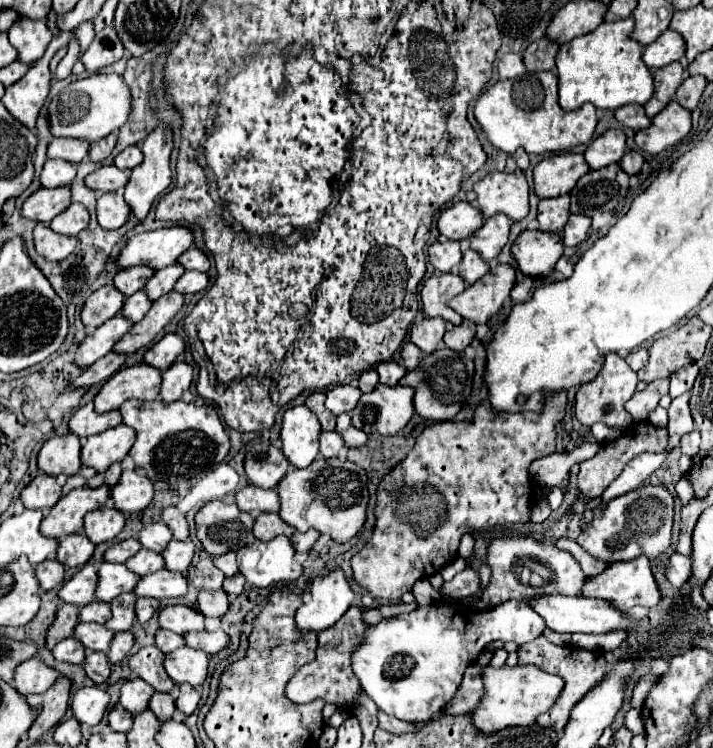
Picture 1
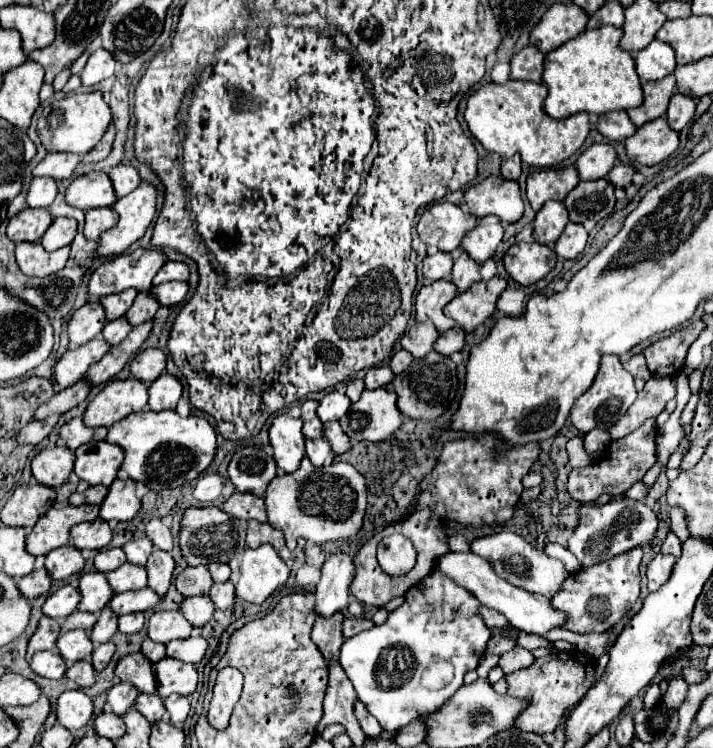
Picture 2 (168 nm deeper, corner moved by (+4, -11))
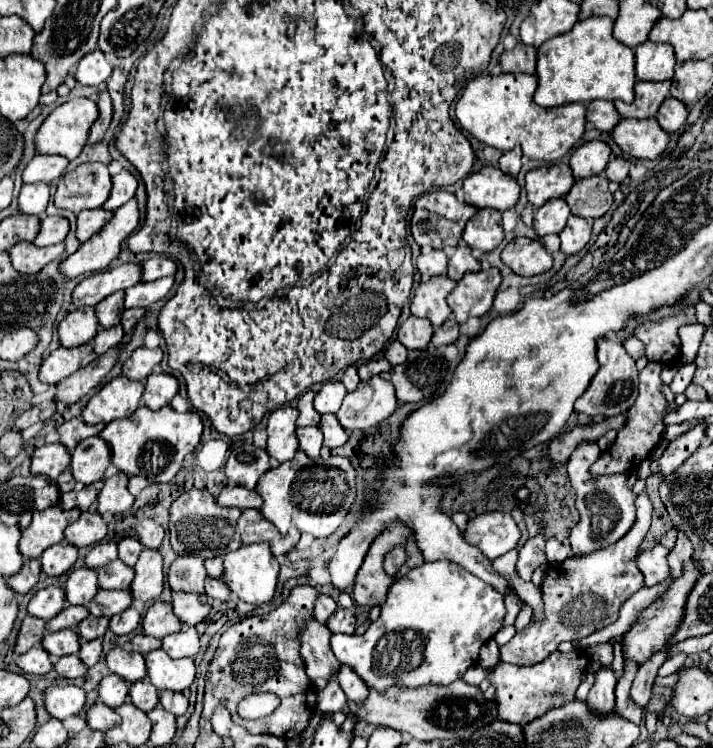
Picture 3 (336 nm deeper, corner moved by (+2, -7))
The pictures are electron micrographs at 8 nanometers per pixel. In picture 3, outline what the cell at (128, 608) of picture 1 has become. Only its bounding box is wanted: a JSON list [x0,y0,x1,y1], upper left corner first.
[76,618,108,640]

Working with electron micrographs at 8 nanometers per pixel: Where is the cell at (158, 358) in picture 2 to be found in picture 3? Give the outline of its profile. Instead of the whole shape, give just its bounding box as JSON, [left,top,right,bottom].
[122,346,162,382]

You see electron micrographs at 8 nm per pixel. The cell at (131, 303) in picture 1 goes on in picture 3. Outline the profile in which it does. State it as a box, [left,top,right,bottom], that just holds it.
[94,326,124,356]

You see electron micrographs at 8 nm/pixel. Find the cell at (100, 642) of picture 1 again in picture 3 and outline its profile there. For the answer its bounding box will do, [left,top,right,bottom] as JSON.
[42,628,80,660]

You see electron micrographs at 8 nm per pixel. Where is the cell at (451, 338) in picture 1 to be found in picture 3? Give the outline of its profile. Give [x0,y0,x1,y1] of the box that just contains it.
[432,318,460,346]

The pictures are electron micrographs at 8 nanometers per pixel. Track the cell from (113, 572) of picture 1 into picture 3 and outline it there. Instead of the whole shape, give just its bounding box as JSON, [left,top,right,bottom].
[64,568,98,606]

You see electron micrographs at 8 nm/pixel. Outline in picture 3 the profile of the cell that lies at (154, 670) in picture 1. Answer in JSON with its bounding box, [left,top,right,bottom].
[106,648,146,682]

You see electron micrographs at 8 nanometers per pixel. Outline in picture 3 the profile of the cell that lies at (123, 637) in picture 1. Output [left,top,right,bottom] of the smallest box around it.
[78,638,102,668]

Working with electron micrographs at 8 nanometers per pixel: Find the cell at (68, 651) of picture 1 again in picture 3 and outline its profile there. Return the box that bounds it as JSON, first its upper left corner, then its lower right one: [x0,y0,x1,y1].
[14,646,52,676]

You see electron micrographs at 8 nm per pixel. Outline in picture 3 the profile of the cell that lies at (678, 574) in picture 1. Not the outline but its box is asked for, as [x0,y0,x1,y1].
[638,544,668,586]

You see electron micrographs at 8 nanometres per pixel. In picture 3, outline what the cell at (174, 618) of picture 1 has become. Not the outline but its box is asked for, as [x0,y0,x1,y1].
[142,600,182,638]

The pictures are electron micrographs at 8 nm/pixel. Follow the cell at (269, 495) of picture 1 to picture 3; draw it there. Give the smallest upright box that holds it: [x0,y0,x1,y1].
[216,486,262,510]

